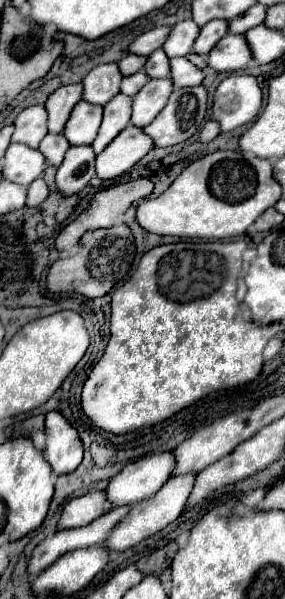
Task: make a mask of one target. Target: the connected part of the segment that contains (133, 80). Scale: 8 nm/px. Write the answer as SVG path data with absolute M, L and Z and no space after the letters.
M137 72L137 74L125 76L123 82L121 82L121 92L127 94L127 96L135 96L135 94L141 90L141 86L147 84L147 80L149 80L149 78L145 76L145 72Z

